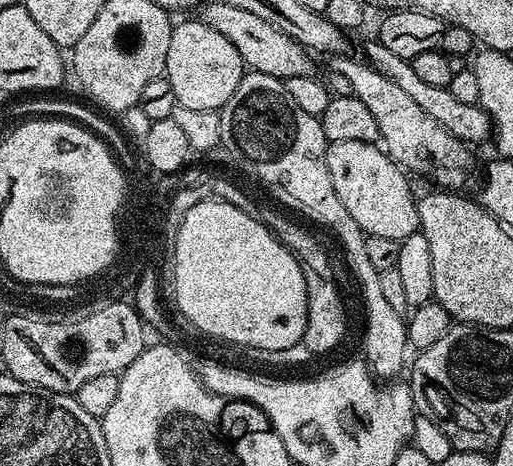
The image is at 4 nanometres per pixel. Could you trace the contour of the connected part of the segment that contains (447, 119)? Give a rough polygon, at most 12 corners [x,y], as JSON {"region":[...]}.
{"region":[[371,39],[365,60],[393,79],[449,135],[468,143],[492,136],[491,116],[433,87],[411,63]]}

